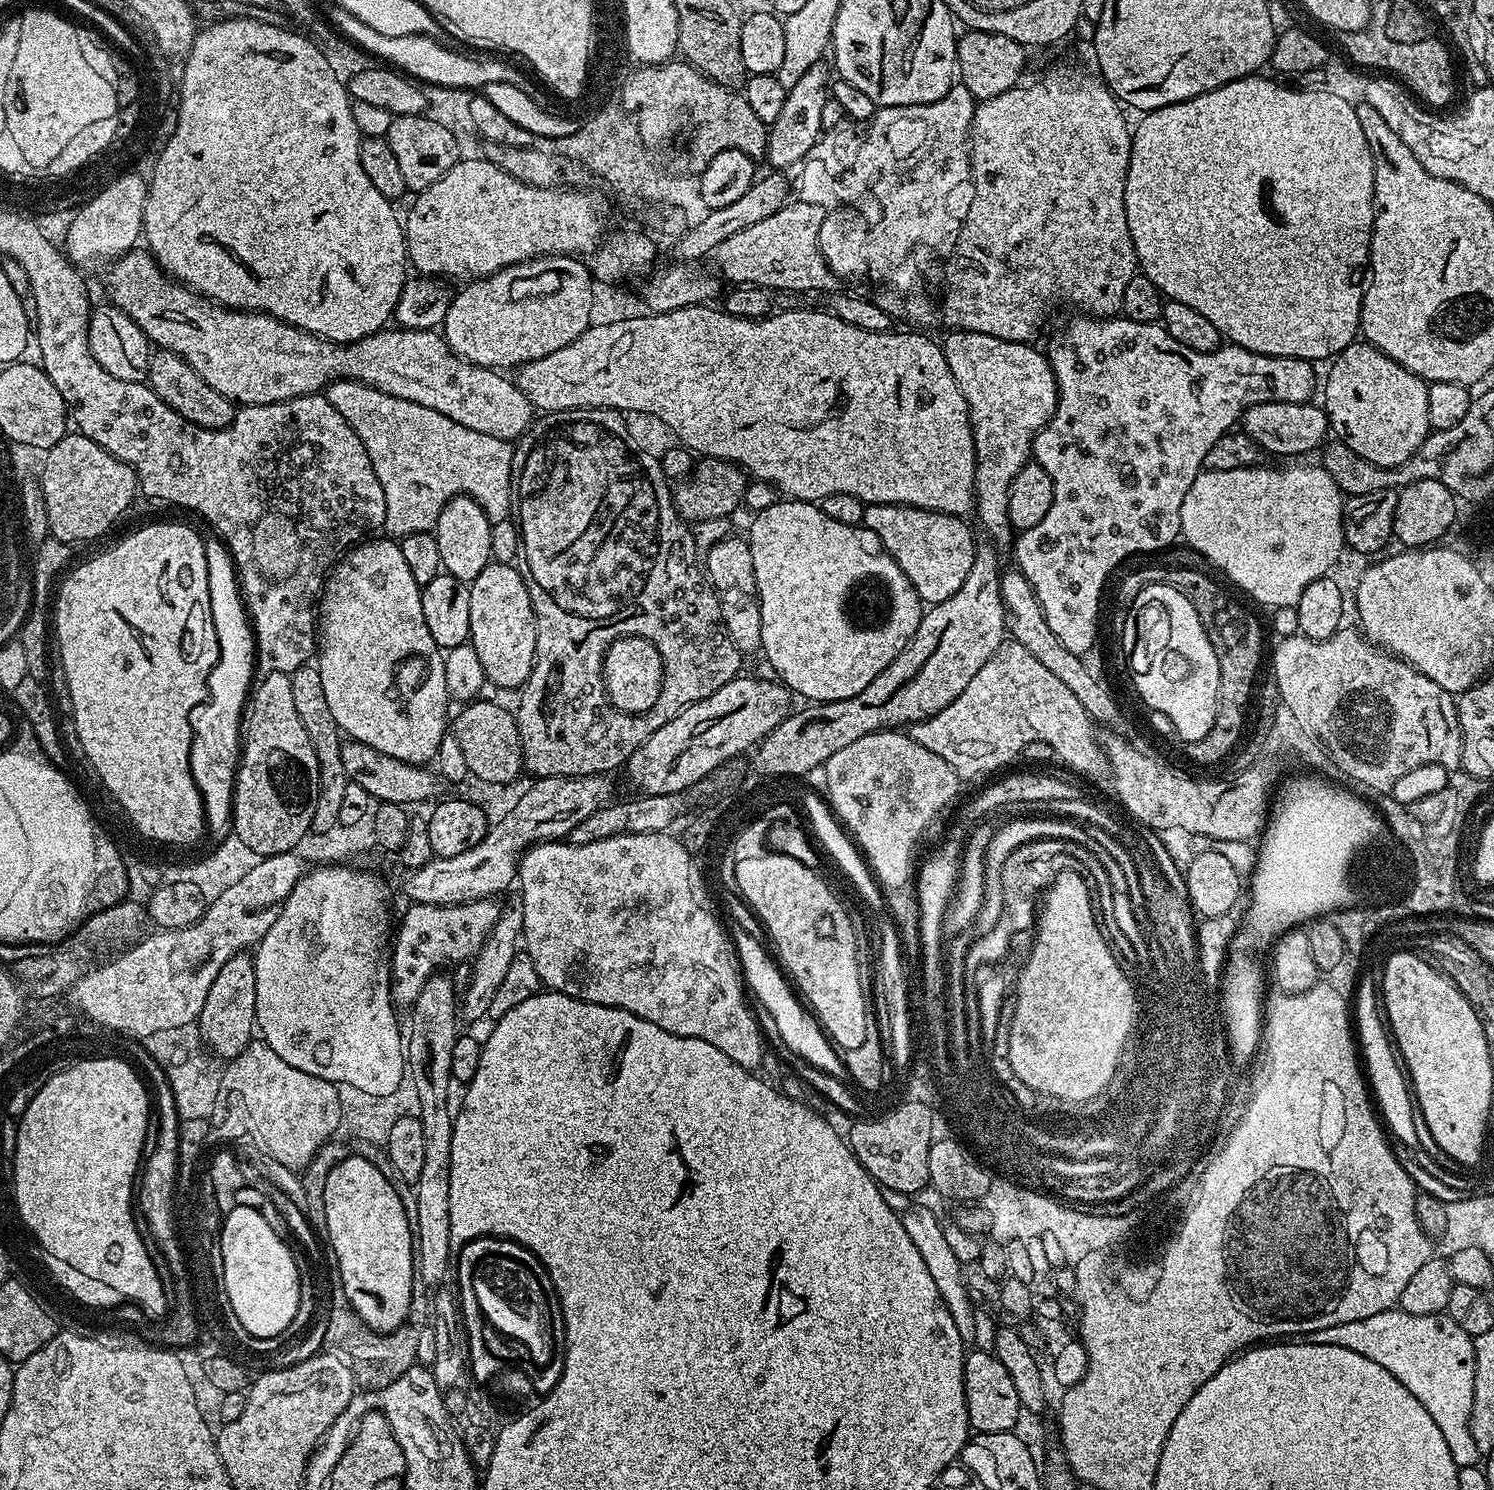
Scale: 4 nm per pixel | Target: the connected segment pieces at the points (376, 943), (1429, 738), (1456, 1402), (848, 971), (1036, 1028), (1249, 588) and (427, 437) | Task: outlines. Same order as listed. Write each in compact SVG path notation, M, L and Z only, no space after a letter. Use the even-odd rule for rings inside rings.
M344 862L325 863L305 871L304 877L290 890L290 898L282 906L282 914L266 930L259 944L254 948L256 962L256 1023L259 1035L265 1044L282 1058L282 1062L290 1062L297 1070L306 1070L306 1074L314 1074L314 1078L328 1080L331 1084L354 1086L354 1090L362 1091L373 1098L395 1097L400 1083L406 1080L406 1036L400 1032L400 1024L396 1021L397 1005L392 999L392 970L390 967L390 928L388 932L388 888L380 876L372 872L363 872L360 868L347 868Z
M1341 627L1325 640L1311 640L1299 634L1286 636L1273 652L1271 649L1272 676L1280 691L1279 703L1289 708L1303 729L1324 741L1335 757L1337 773L1345 772L1364 788L1391 793L1402 774L1423 764L1459 769L1462 764L1462 734L1453 693L1442 690L1438 682L1426 678L1426 674L1418 671L1413 664L1407 664L1391 652L1376 647L1363 631L1353 628Z
M1389 1310L1354 1322L1338 1322L1336 1328L1328 1328L1323 1333L1322 1340L1354 1350L1390 1370L1390 1374L1426 1406L1430 1418L1434 1418L1438 1430L1442 1430L1442 1438L1446 1438L1450 1458L1454 1458L1457 1468L1470 1468L1477 1463L1478 1455L1471 1437L1475 1350L1473 1337L1468 1336L1458 1322L1446 1314L1406 1314Z
M784 856L744 860L744 864L740 864L742 891L749 899L755 919L764 923L764 928L776 947L774 952L783 971L792 980L796 979L795 987L799 995L814 1013L828 1039L837 1049L847 1050L861 1044L866 1035L865 1023L870 1018L870 1004L858 982L855 938L854 931L851 930L853 917L840 905L839 898L828 889L826 880L823 875L812 876L812 872L804 872L804 868L796 864L796 860L784 860Z
M1071 871L1058 873L1048 893L1043 893L1044 908L1042 904L1034 928L1036 941L1014 984L1020 989L1020 1008L1016 1008L1016 1024L1012 1024L1012 1065L1028 1084L1036 1084L1044 1092L1084 1100L1112 1076L1116 1052L1120 1052L1124 1032L1132 1026L1132 991L1124 984L1119 962L1098 934L1086 882L1082 882L1079 871Z
M1322 466L1300 468L1297 472L1287 472L1284 468L1264 467L1235 468L1225 472L1201 471L1200 475L1194 478L1190 490L1186 490L1186 502L1182 502L1182 510L1180 511L1180 530L1183 539L1188 539L1185 540L1187 547L1193 548L1196 552L1201 552L1213 569L1221 568L1250 599L1257 600L1260 604L1269 604L1269 609L1272 610L1282 606L1295 608L1298 598L1302 598L1302 590L1306 590L1306 586L1310 586L1310 582L1329 575L1333 571L1331 568L1339 562L1340 555L1346 552L1344 542L1344 505L1346 497L1334 482L1334 478L1330 478L1330 474Z
M333 380L326 395L364 442L374 474L382 482L386 498L383 527L388 528L389 537L432 532L446 502L472 492L468 488L468 480L472 480L468 460L456 456L456 432L464 432L466 426L458 426L430 406L418 406L418 402L392 398L377 388L362 386L359 380ZM456 464L460 464L460 472L456 472Z

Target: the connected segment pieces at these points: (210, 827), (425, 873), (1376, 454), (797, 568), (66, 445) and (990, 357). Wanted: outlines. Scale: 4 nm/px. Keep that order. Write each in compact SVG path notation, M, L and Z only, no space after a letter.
M208 538L205 539L204 549L206 550L206 574L208 575L208 589L210 590L210 614L214 618L214 630L218 634L218 646L222 646L221 660L218 661L215 666L208 672L208 682L210 692L213 697L213 703L210 705L209 709L205 709L201 718L195 720L192 724L191 733L191 754L188 761L192 767L192 777L196 783L196 788L200 792L200 797L204 799L204 819L206 821L206 832L210 837L213 836L213 841L219 842L227 838L228 834L233 831L232 826L232 798L236 795L236 770L238 767L238 761L240 758L240 753L242 751L242 717L244 714L244 705L250 695L250 689L253 687L254 679L252 680L252 668L254 672L254 665L257 663L256 659L256 642L254 639L254 629L250 623L250 617L246 611L246 605L244 603L244 598L242 595L242 589L240 586L240 581L236 575L236 564L232 561L232 556L228 553L228 545L224 543L223 540L219 538Z
M601 774L599 776L542 776L536 779L533 779L531 782L532 788L528 788L524 793L517 795L512 802L512 809L510 810L510 814L506 814L505 816L499 817L489 827L487 834L482 838L482 842L478 842L478 846L470 846L470 850L464 851L463 854L454 854L453 856L437 856L432 859L430 862L426 862L426 866L422 866L421 868L411 869L407 873L404 880L404 892L409 897L407 898L413 904L469 904L470 902L474 902L475 900L490 900L496 897L499 897L499 892L507 893L509 889L508 887L513 887L514 881L518 876L518 869L520 866L520 858L524 855L525 851L532 847L534 844L543 844L545 842L560 842L563 841L568 834L574 830L575 826L578 822L583 822L586 818L589 818L590 815L594 814L595 811L598 811L600 808L603 808L605 805L609 803L613 799L612 796L612 784L607 775Z
M1367 342L1346 346L1330 367L1328 381L1322 384L1322 407L1328 414L1331 435L1380 468L1393 468L1411 458L1430 431L1425 380Z
M780 498L751 519L752 529L746 539L754 558L755 591L761 610L760 647L777 672L779 683L789 693L805 696L808 702L849 700L862 694L898 658L918 630L922 615L919 594L892 556L875 547L867 548L857 529L822 514L819 503Z
M75 430L65 434L43 456L44 473L39 473L38 479L48 515L48 530L52 538L64 544L72 546L75 540L98 539L138 496L136 471Z
M952 330L947 333L949 336L942 340L942 347L946 354L946 362L950 366L950 374L954 374L954 382L958 382L958 390L962 390L962 398L966 398L966 406L968 407L968 417L972 423L972 433L974 434L974 450L976 451L976 469L974 470L974 490L976 491L976 503L974 505L974 516L980 519L980 524L993 536L996 540L1004 540L1010 533L1010 525L1008 523L1008 495L1010 494L1010 486L1014 482L1014 474L1018 474L1018 470L1022 470L1024 464L1029 463L1032 456L1032 440L1041 430L1044 429L1049 418L1054 414L1056 409L1056 375L1050 366L1047 355L1043 351L1040 352L1028 342L1019 340L1003 340L1002 338L994 338L990 334L978 334L977 332L962 332Z

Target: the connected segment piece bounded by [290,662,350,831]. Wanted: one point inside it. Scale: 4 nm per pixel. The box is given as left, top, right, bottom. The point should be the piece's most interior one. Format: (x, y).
(305, 683)

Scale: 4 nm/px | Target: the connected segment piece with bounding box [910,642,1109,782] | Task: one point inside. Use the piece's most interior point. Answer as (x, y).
(1013, 700)

